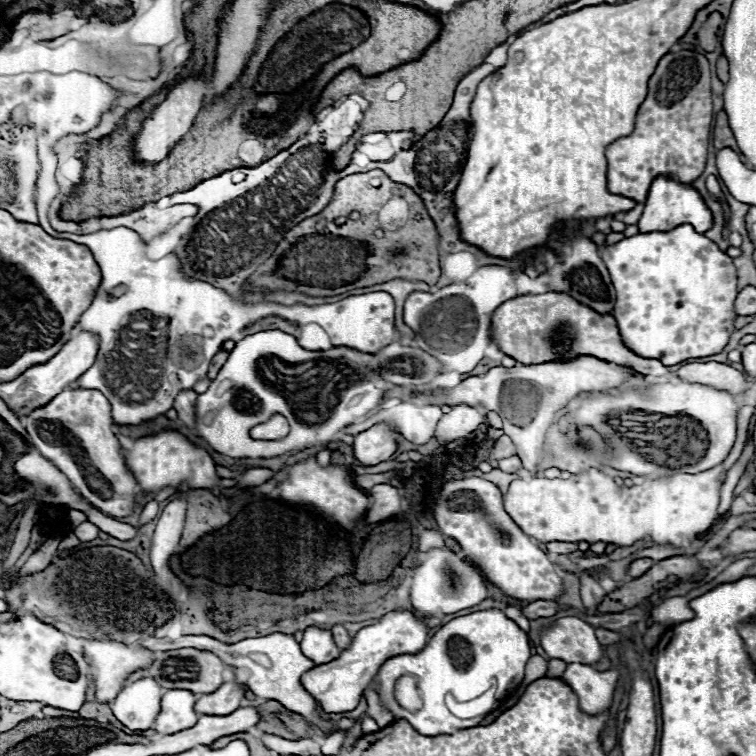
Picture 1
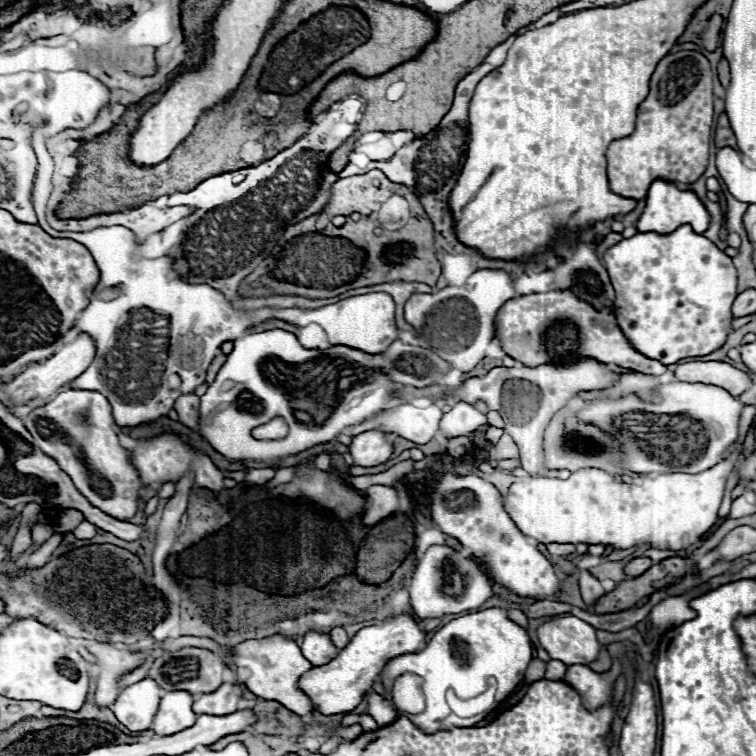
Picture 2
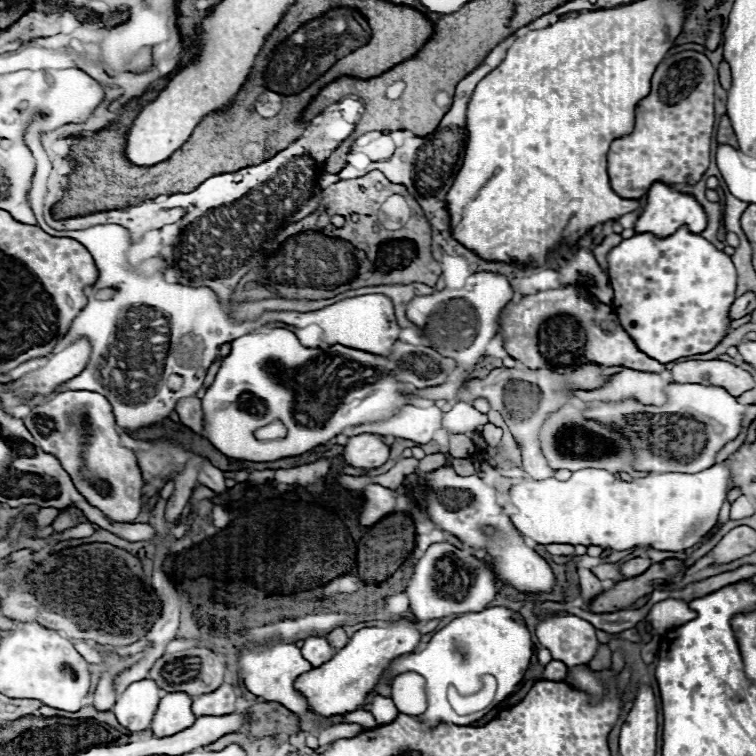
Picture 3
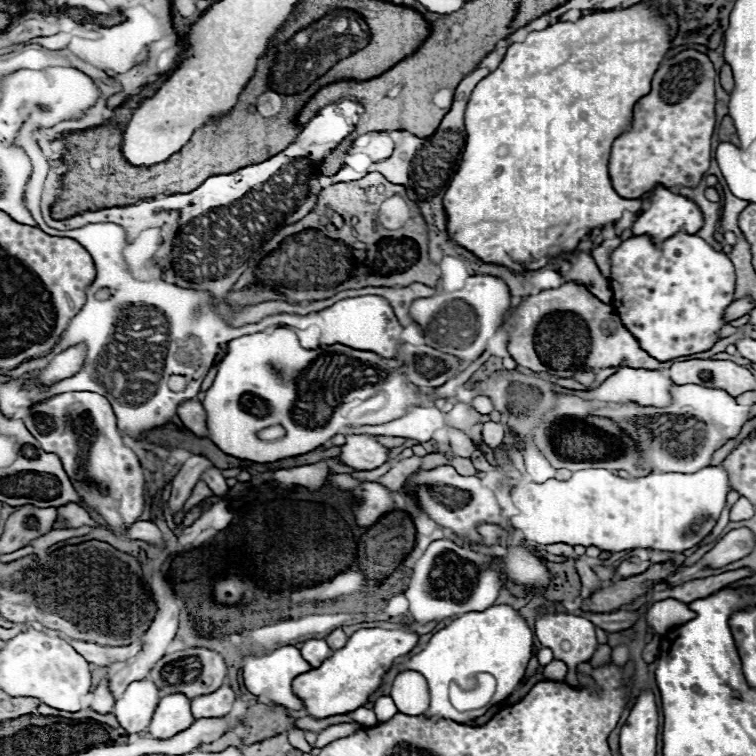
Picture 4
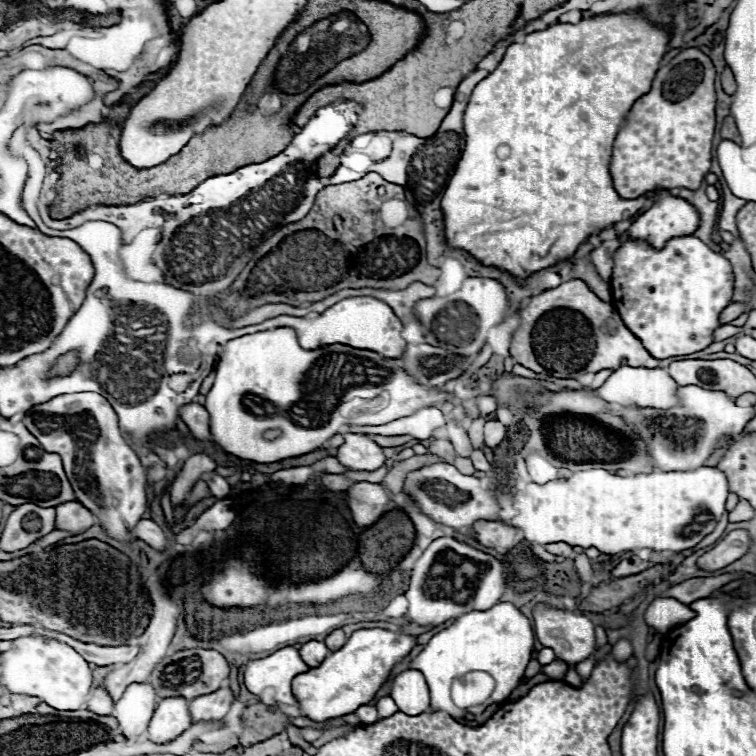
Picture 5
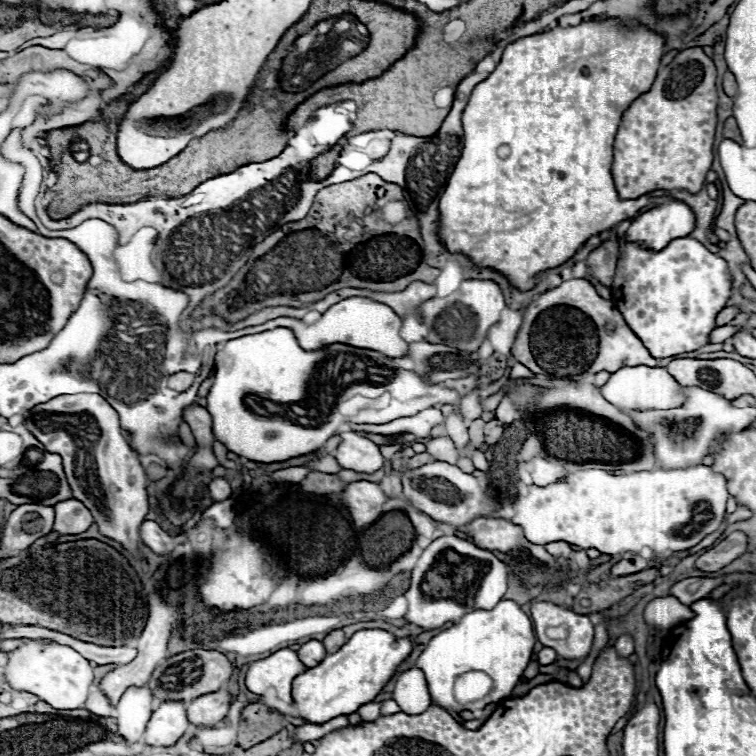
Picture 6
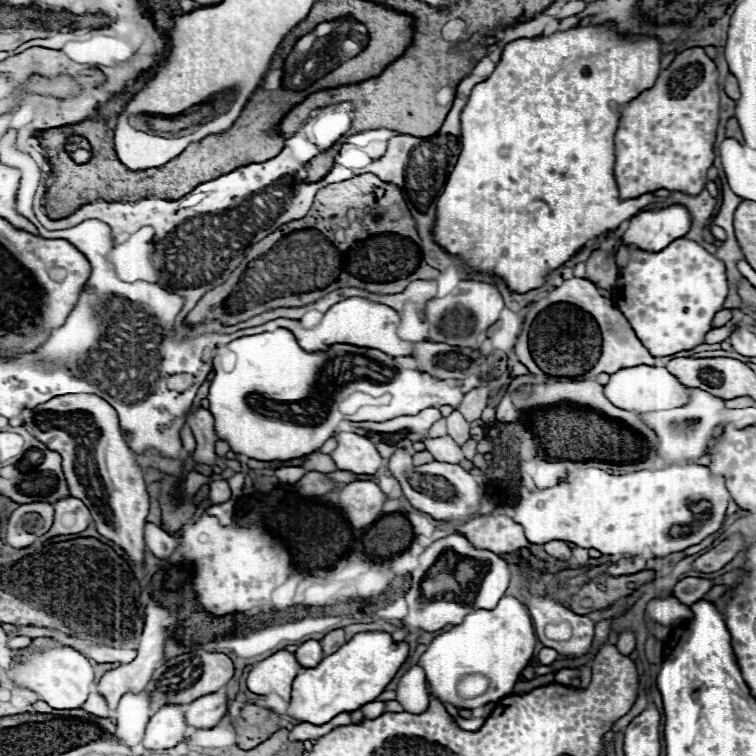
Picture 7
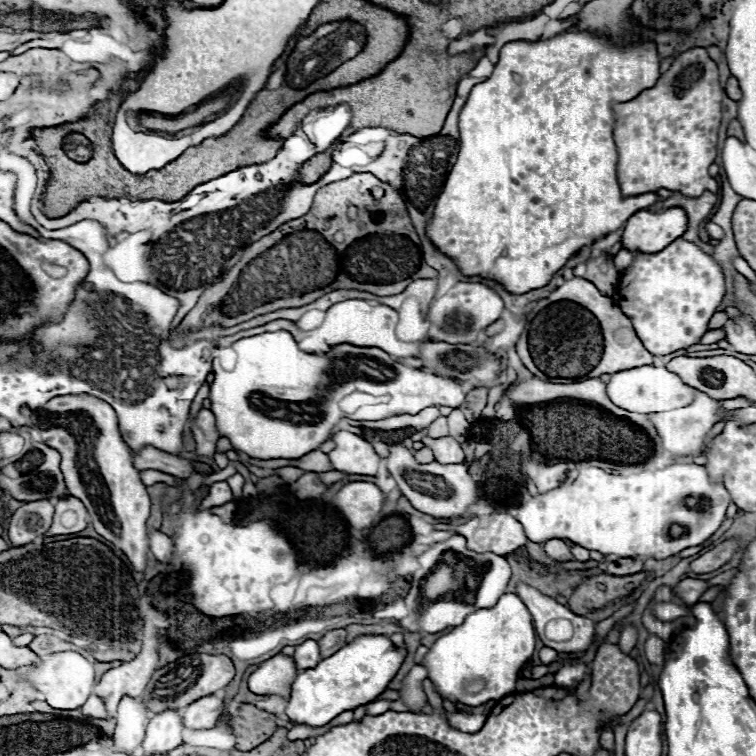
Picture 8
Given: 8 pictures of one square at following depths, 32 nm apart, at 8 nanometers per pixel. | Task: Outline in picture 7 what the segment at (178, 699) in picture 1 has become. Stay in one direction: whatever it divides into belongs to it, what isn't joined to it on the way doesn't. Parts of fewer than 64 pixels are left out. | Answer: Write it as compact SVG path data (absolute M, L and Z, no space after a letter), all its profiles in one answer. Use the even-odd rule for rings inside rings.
M164 706L150 718L142 744L148 750L168 750L182 742L184 730L186 720L182 706Z

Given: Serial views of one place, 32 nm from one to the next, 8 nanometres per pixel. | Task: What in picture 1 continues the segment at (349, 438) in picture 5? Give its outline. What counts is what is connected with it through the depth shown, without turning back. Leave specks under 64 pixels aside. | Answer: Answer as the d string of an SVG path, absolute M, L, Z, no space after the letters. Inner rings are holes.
M378 424L366 432L356 434L352 444L354 460L362 466L376 466L390 460L390 456L396 452L396 436L398 434L386 424Z

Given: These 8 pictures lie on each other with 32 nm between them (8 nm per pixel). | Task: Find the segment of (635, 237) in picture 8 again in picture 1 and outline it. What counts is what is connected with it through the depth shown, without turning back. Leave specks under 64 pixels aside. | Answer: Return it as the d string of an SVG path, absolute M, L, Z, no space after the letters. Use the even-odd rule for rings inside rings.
M658 176L650 186L644 214L638 220L638 228L640 232L668 232L670 228L676 228L680 224L692 224L698 234L704 234L712 226L712 214L694 188L682 186L680 182L670 180L666 176Z

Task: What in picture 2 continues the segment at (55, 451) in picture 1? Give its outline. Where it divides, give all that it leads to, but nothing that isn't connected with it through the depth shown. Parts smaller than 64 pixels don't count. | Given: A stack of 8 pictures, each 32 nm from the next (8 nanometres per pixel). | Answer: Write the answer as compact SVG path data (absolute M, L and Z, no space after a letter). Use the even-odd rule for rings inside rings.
M64 390L52 402L36 408L34 420L24 420L24 426L36 446L60 464L90 504L122 522L136 516L142 482L130 452L120 446L118 434L114 432L112 406L100 392Z

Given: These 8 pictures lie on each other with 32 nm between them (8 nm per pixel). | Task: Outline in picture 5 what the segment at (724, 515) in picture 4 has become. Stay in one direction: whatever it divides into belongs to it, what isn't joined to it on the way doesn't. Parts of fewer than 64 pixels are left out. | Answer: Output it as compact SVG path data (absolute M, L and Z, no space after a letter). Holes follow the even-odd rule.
M725 511L720 519L715 530L707 535L699 544L697 544L694 548L695 551L702 549L706 546L714 544L719 538L721 538L723 532L725 531L729 521L728 521L728 511Z

